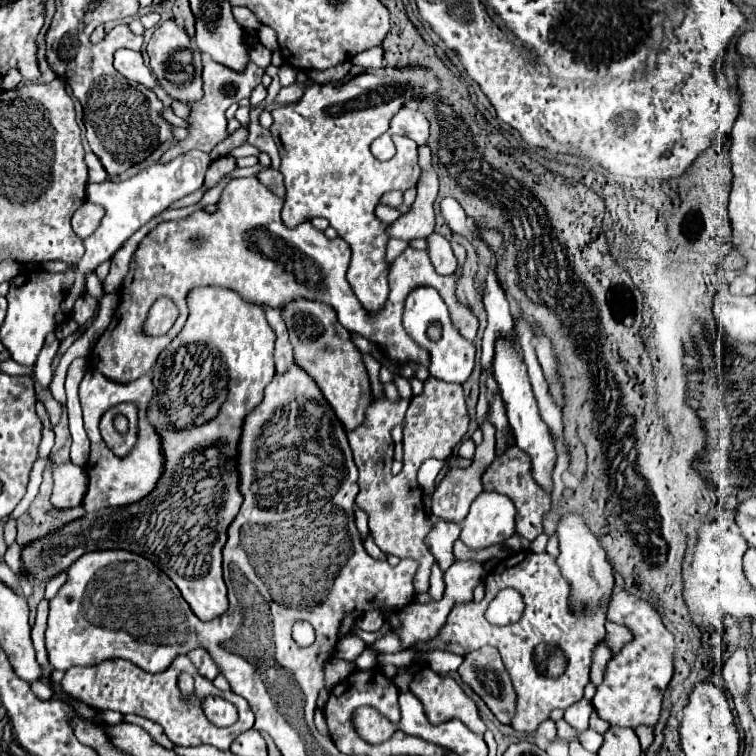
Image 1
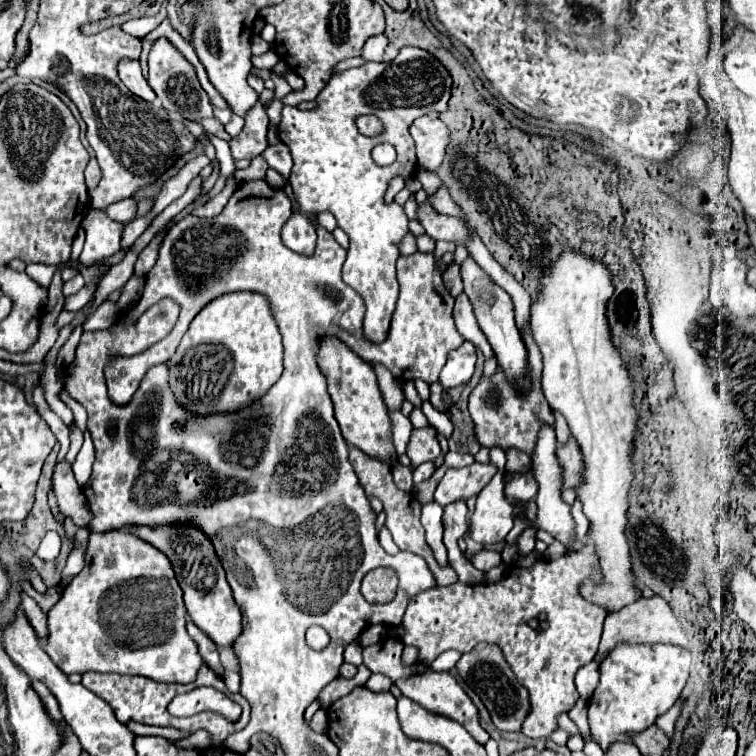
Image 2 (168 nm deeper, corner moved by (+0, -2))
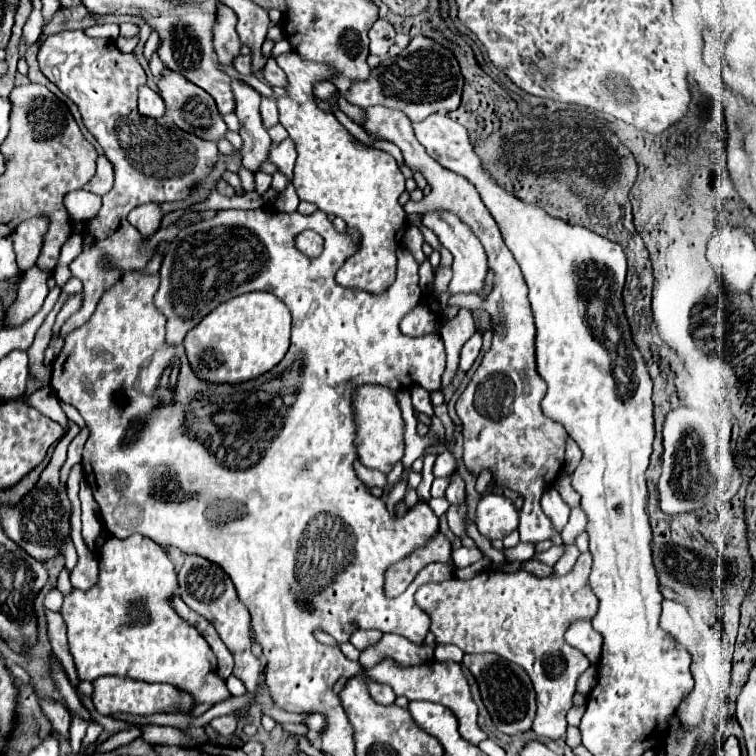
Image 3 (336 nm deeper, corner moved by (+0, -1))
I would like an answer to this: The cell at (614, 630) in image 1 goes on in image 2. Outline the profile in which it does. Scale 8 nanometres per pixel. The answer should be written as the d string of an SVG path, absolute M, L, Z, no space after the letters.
M660 596L642 598L642 600L622 608L622 612L608 614L606 622L604 622L604 634L600 640L600 648L598 648L598 654L594 660L600 662L602 658L606 658L606 654L614 648L616 642L650 642L650 644L662 642L662 644L676 644L676 646L688 648L688 636L686 636L682 624L674 616L668 602Z

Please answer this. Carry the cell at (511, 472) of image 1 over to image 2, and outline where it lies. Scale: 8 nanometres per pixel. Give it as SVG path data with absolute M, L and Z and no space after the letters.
M528 528L524 530L524 534L518 538L518 544L520 544L520 552L534 552L534 546L536 546L536 530L534 528Z

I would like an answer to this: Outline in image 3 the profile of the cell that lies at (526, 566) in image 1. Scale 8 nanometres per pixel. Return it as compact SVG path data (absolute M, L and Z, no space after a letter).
M582 553L576 561L576 565L572 567L570 573L558 577L558 575L550 575L550 577L536 577L532 573L528 573L526 569L520 569L518 573L498 573L498 571L484 571L480 575L476 575L474 579L462 581L462 579L448 579L444 583L428 583L422 585L416 591L416 605L428 613L428 617L432 619L432 627L430 631L436 637L436 645L458 645L464 653L498 653L500 657L520 665L536 691L536 717L532 723L532 731L538 737L548 737L548 739L560 739L566 733L566 711L572 707L572 695L576 691L576 681L580 677L580 673L584 673L590 663L586 659L586 655L582 651L578 651L576 647L568 645L564 641L564 633L566 629L578 619L576 615L596 615L598 611L598 599L594 597L594 593L588 587L588 575L590 575L590 567L592 567L592 557L590 553Z

